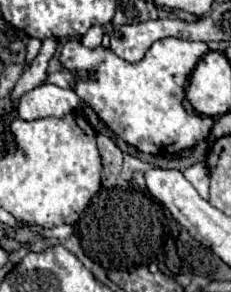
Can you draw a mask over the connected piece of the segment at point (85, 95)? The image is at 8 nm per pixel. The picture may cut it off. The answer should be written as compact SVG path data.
M162 39L156 41L146 57L132 65L122 61L110 47L96 47L90 49L86 47L82 41L68 41L62 45L60 51L60 61L66 69L76 71L78 67L86 67L96 71L96 81L92 83L78 83L74 87L74 91L96 111L96 115L120 137L124 139L128 145L136 147L142 153L152 153L152 155L173 155L184 149L192 149L196 147L200 141L206 139L206 135L210 133L210 129L214 127L214 119L206 117L206 115L196 115L192 111L188 111L184 107L184 95L182 95L182 87L184 83L188 83L190 73L194 71L196 63L200 61L200 57L204 57L208 53L208 45L206 43L196 43L196 41L182 41L182 39Z

